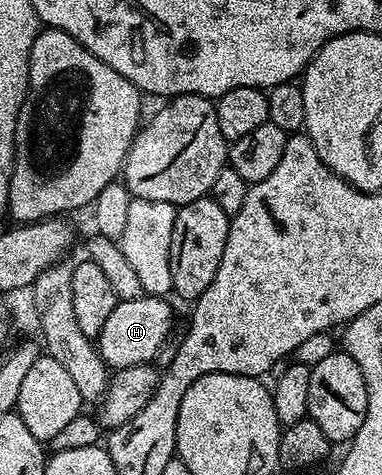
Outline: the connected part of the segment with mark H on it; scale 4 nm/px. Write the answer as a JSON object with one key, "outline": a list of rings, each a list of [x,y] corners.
{"outline":[[[145,294],[135,300],[118,301],[96,338],[96,347],[107,369],[117,370],[137,364],[149,364],[155,359],[167,343],[166,335],[170,332],[170,302],[161,296]]]}

